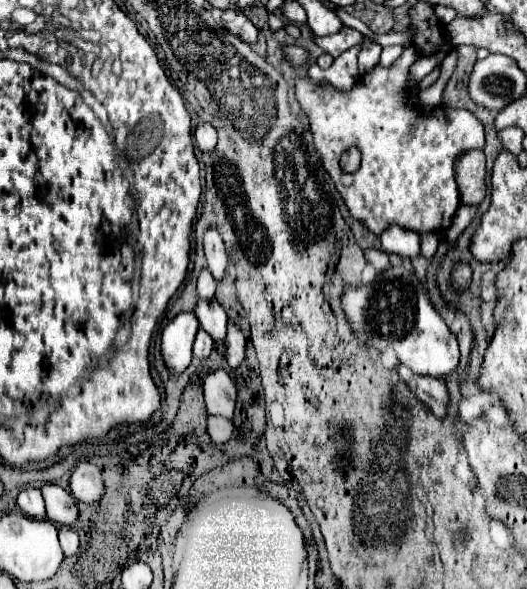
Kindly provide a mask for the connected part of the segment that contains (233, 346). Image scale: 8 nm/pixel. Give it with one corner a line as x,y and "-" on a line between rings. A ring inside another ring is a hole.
229,321
227,323
227,337
225,337
225,359
231,369
237,369
245,357
245,337
241,329

